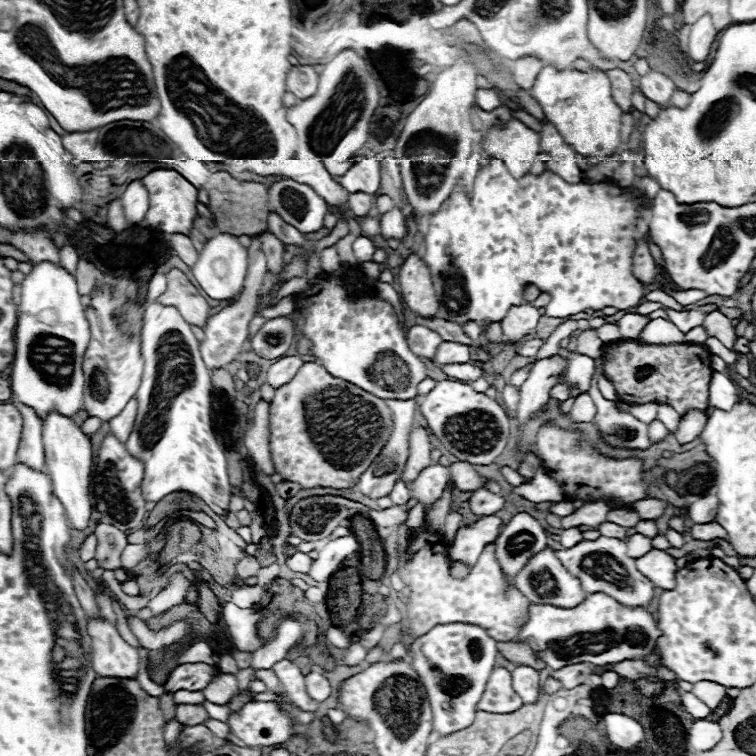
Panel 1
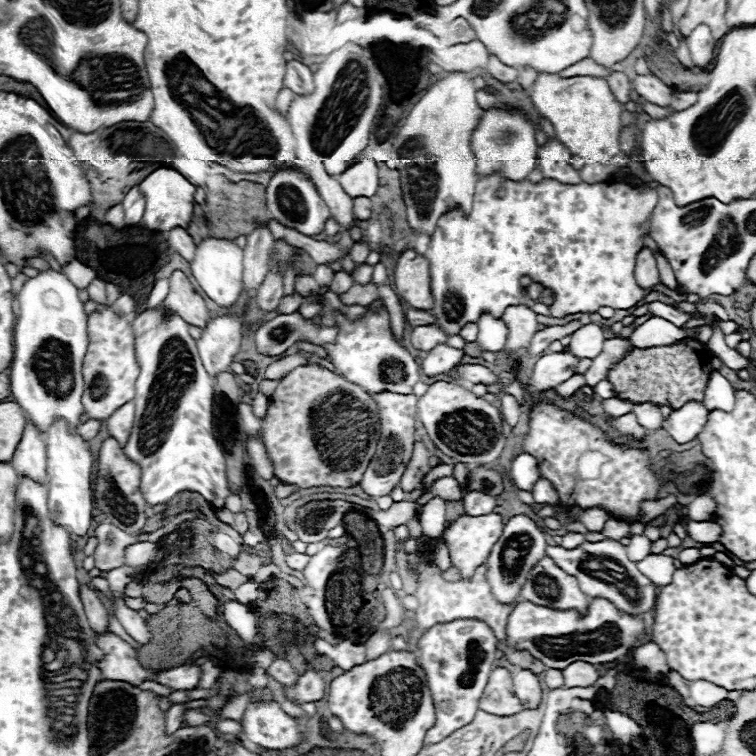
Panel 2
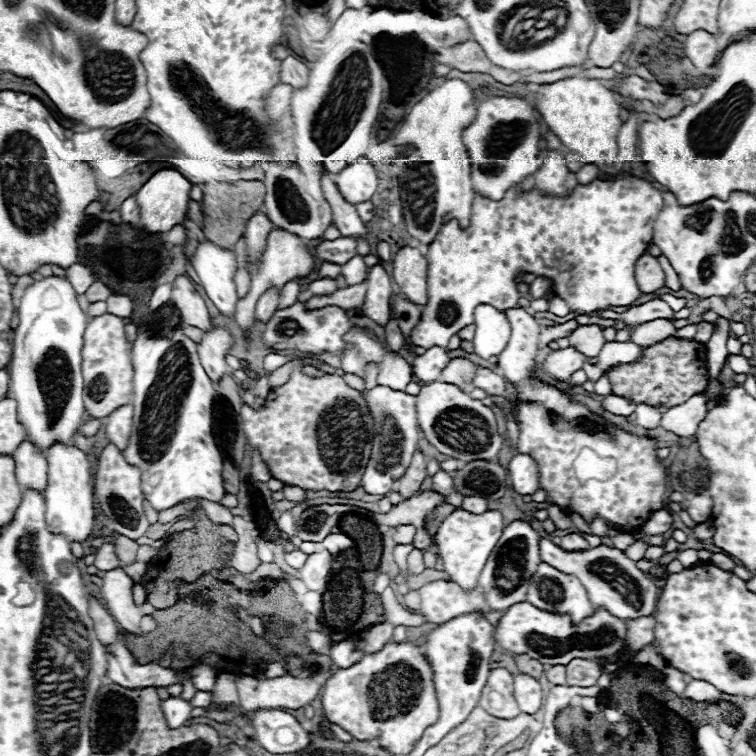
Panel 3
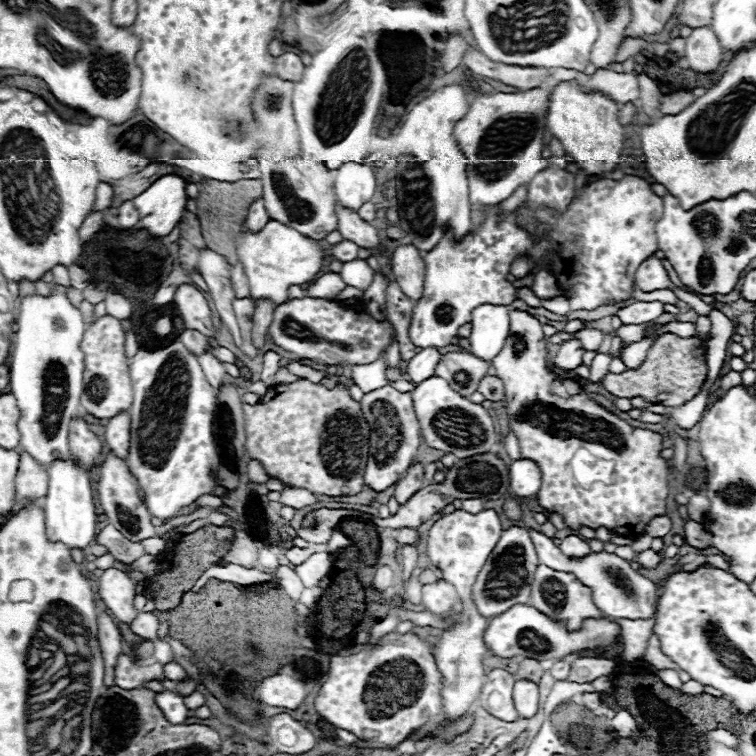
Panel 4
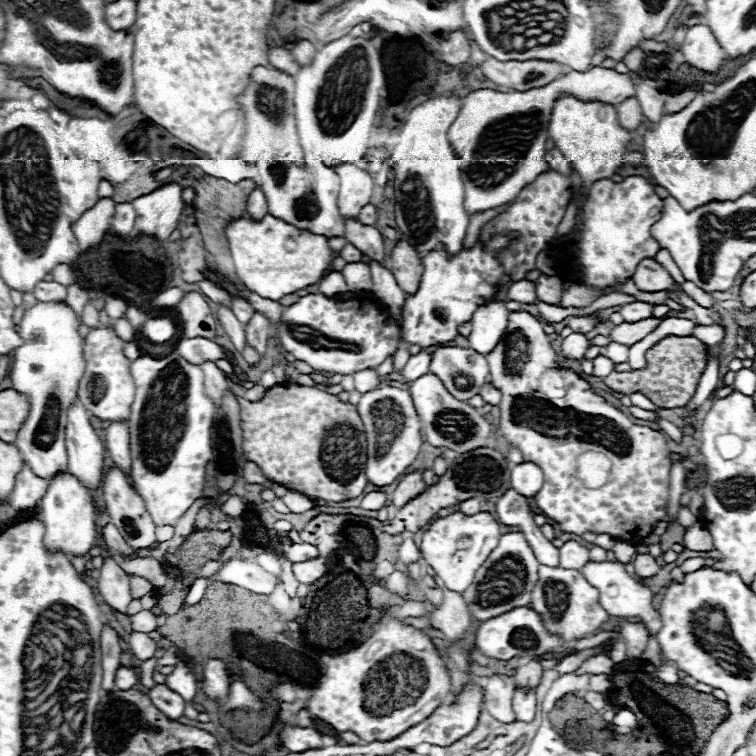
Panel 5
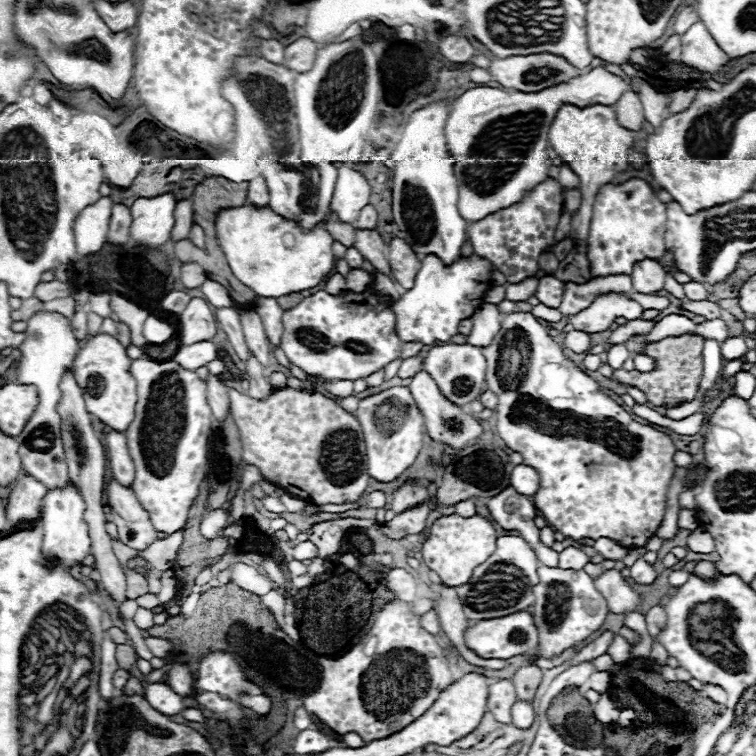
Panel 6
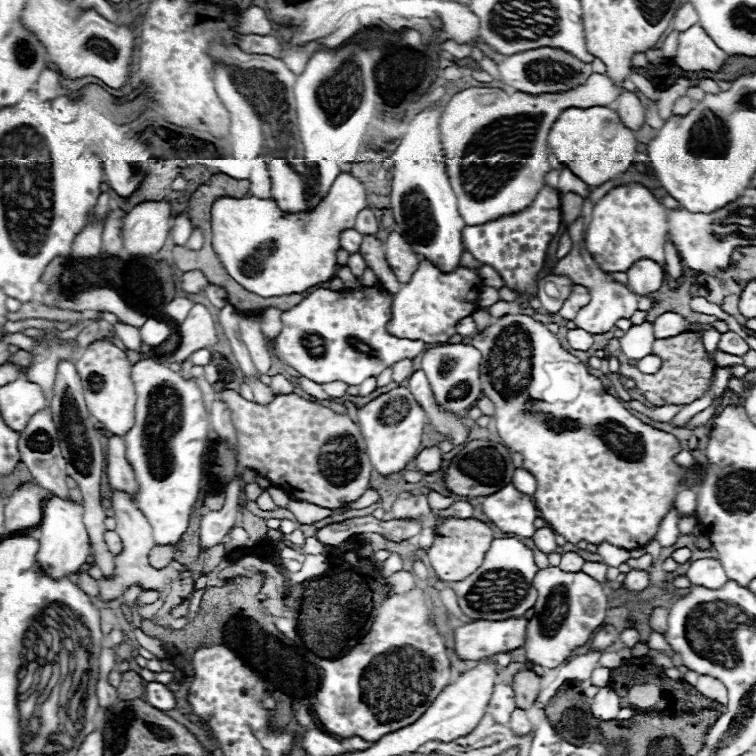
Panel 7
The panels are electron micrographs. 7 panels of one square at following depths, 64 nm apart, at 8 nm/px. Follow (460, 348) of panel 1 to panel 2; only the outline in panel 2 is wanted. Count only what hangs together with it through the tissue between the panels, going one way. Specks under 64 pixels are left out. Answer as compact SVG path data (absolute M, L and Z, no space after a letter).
M438 344L428 352L428 356L420 362L420 366L426 376L434 376L448 372L452 366L462 364L462 358L464 358L464 350L452 348L448 344Z

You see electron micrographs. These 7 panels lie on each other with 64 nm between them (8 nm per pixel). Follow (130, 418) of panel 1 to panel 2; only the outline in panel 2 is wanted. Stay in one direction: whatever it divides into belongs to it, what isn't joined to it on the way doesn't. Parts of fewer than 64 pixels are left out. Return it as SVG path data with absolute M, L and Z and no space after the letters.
M128 402L124 404L118 412L114 412L108 420L106 420L106 426L108 426L108 432L112 438L118 440L120 446L124 446L128 442L128 436L130 436L130 428L134 424L134 402Z

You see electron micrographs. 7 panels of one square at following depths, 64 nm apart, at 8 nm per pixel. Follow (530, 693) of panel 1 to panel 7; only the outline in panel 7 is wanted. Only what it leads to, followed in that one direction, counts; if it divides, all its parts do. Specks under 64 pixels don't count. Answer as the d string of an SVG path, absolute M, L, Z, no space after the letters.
M516 708L512 712L512 720L510 720L508 726L514 730L514 734L528 734L528 732L532 732L532 722L530 722L526 710L522 710L522 708Z

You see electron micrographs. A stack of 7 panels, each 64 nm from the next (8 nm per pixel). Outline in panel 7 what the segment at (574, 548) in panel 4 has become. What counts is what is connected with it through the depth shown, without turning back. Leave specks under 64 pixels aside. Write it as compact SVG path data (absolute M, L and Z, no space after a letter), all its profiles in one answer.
M564 552L558 568L564 572L580 572L582 566L584 566L584 558L578 552Z

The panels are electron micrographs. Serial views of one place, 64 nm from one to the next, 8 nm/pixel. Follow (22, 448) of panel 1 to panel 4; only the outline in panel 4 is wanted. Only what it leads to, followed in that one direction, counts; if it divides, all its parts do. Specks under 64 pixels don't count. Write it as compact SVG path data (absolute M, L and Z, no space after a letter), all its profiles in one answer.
M20 452L20 468L16 474L16 498L42 498L48 488L48 474L42 464L36 464L28 452Z

